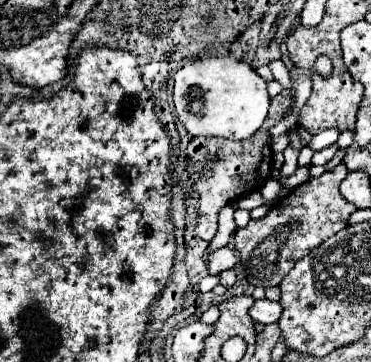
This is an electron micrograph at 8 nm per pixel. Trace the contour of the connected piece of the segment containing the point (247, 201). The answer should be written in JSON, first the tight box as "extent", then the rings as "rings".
{"extent":[237,191,276,211],"rings":[[[255,191],[254,193],[250,193],[240,198],[237,202],[237,205],[240,209],[251,211],[252,209],[262,205],[268,205],[268,207],[272,207],[274,203],[276,203],[276,201],[272,201],[272,203],[266,203],[259,191]]]}

